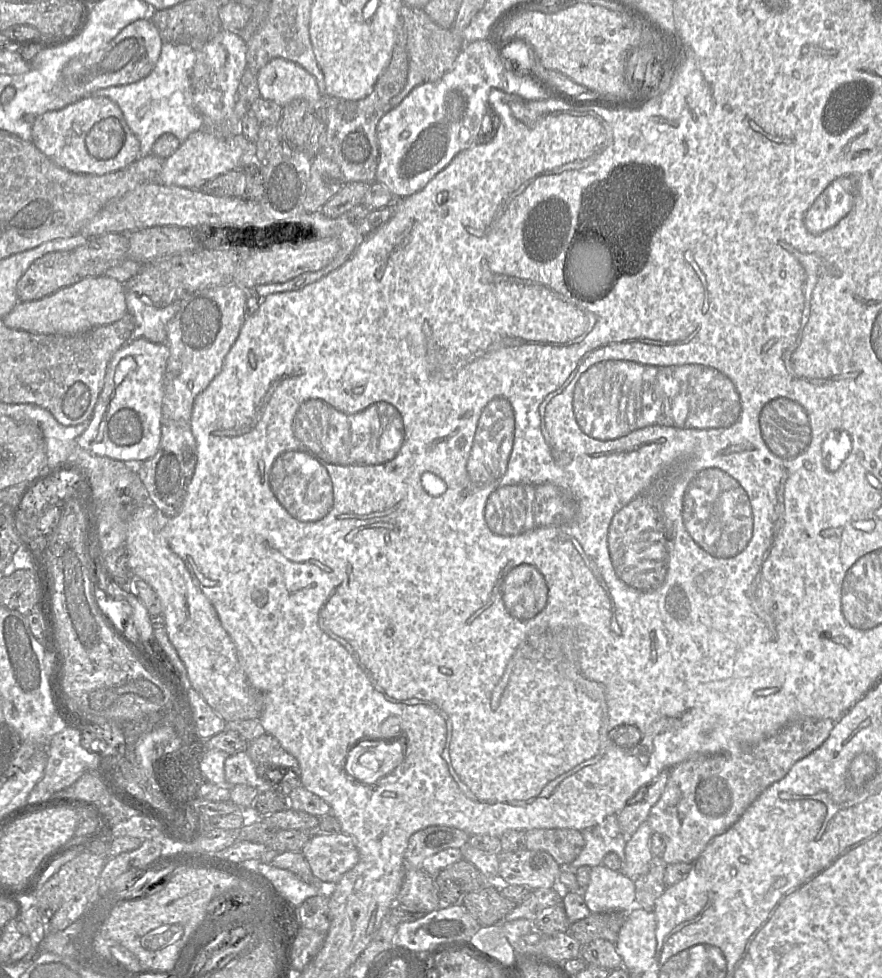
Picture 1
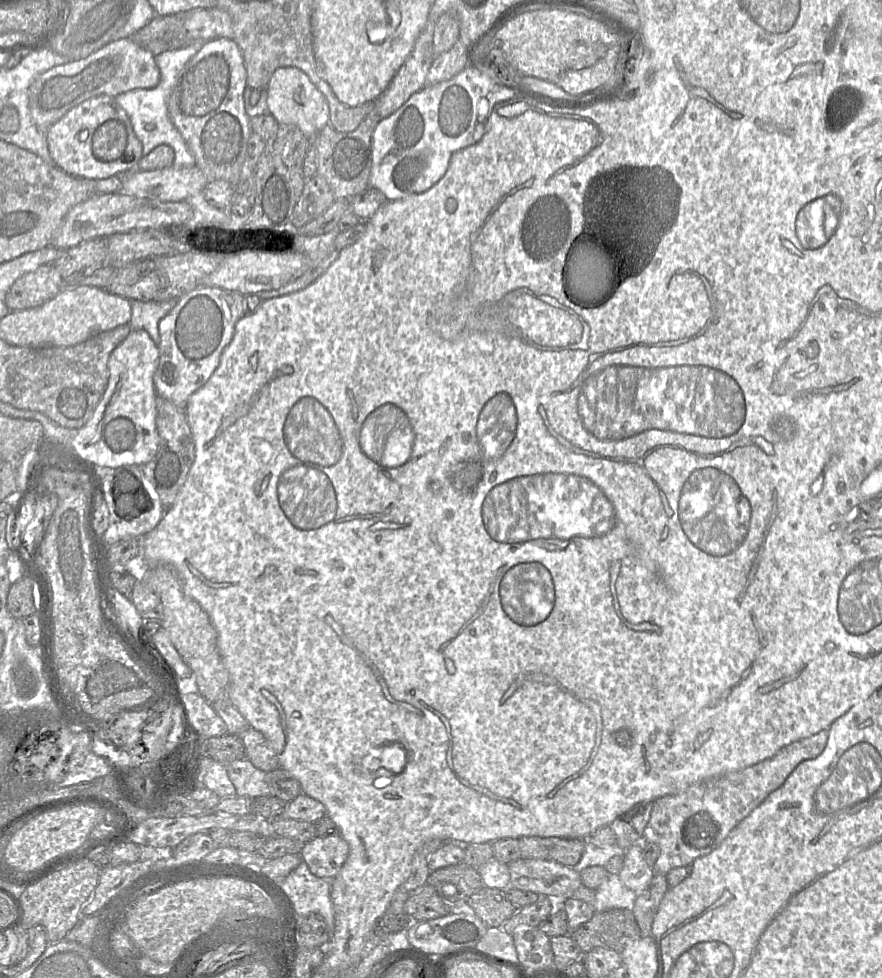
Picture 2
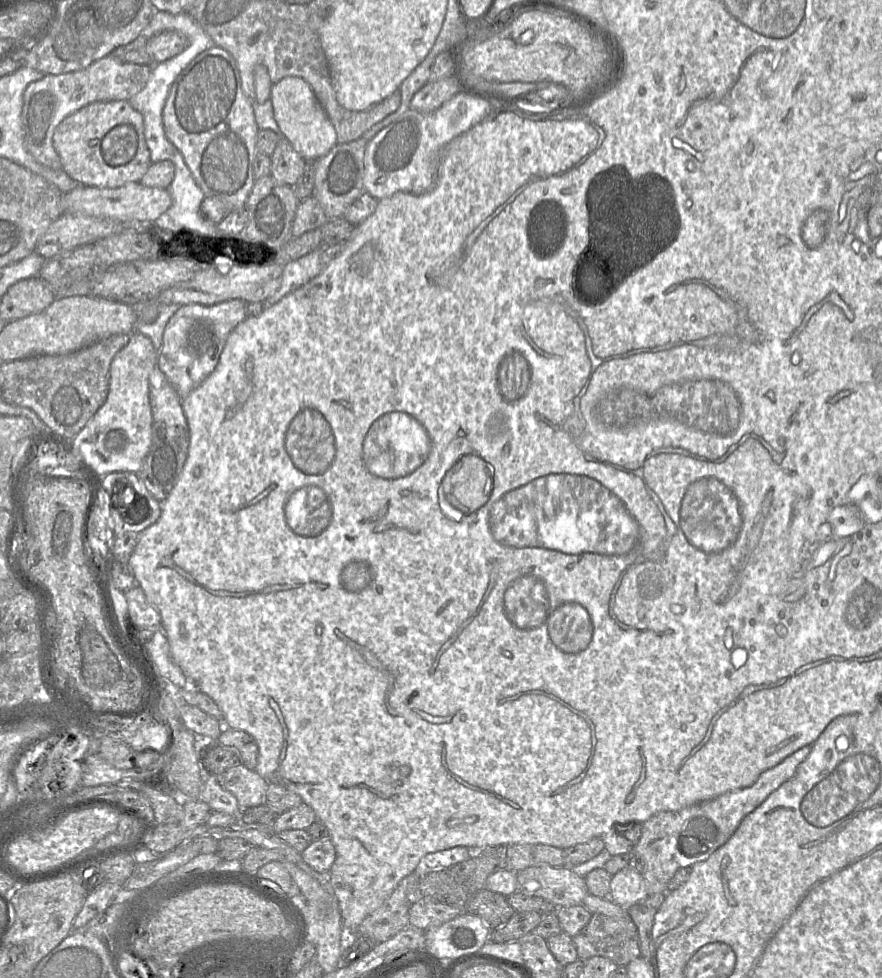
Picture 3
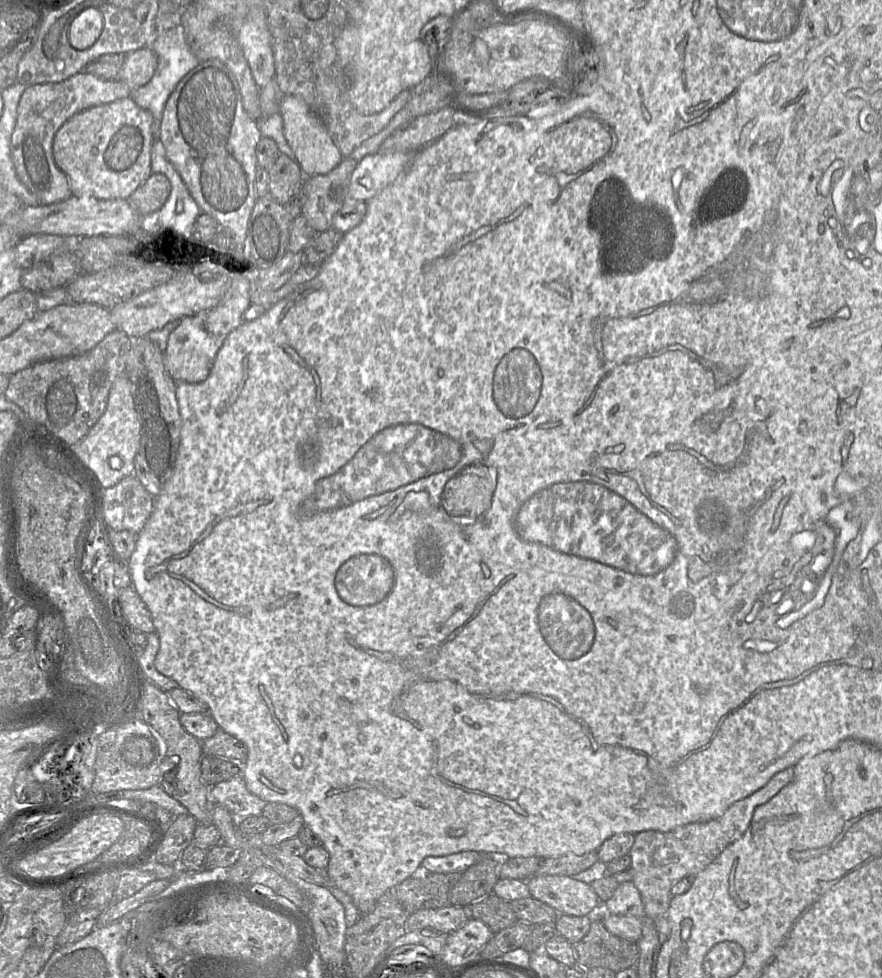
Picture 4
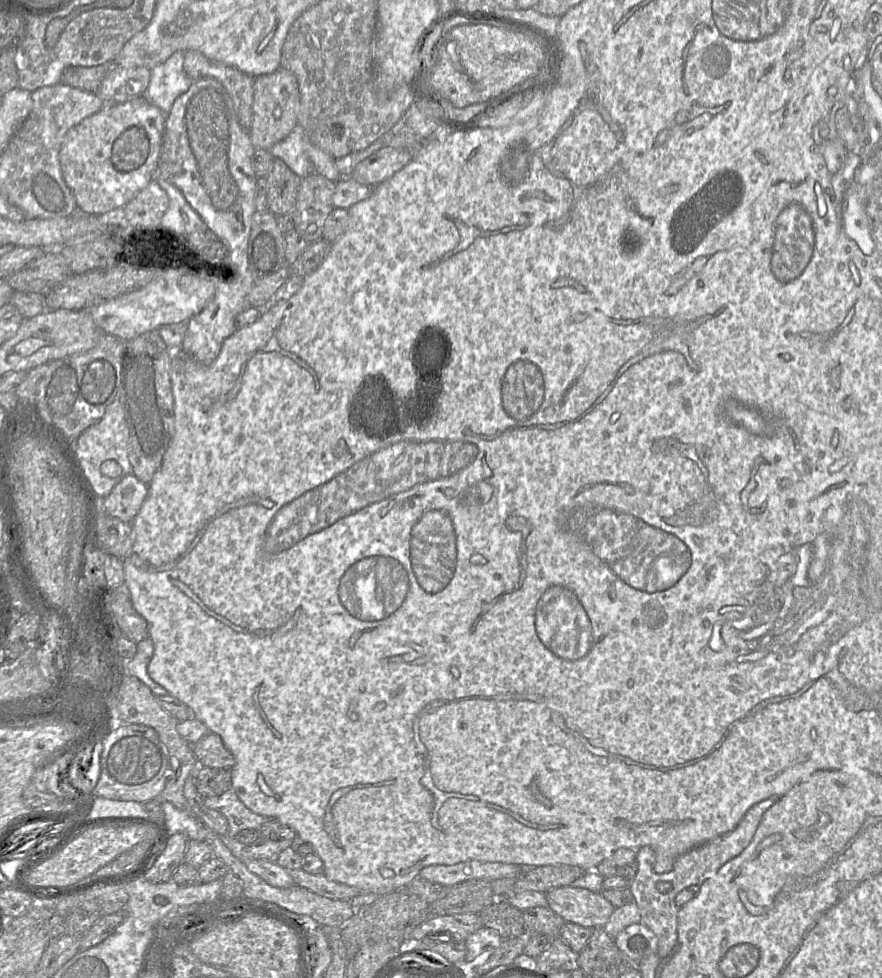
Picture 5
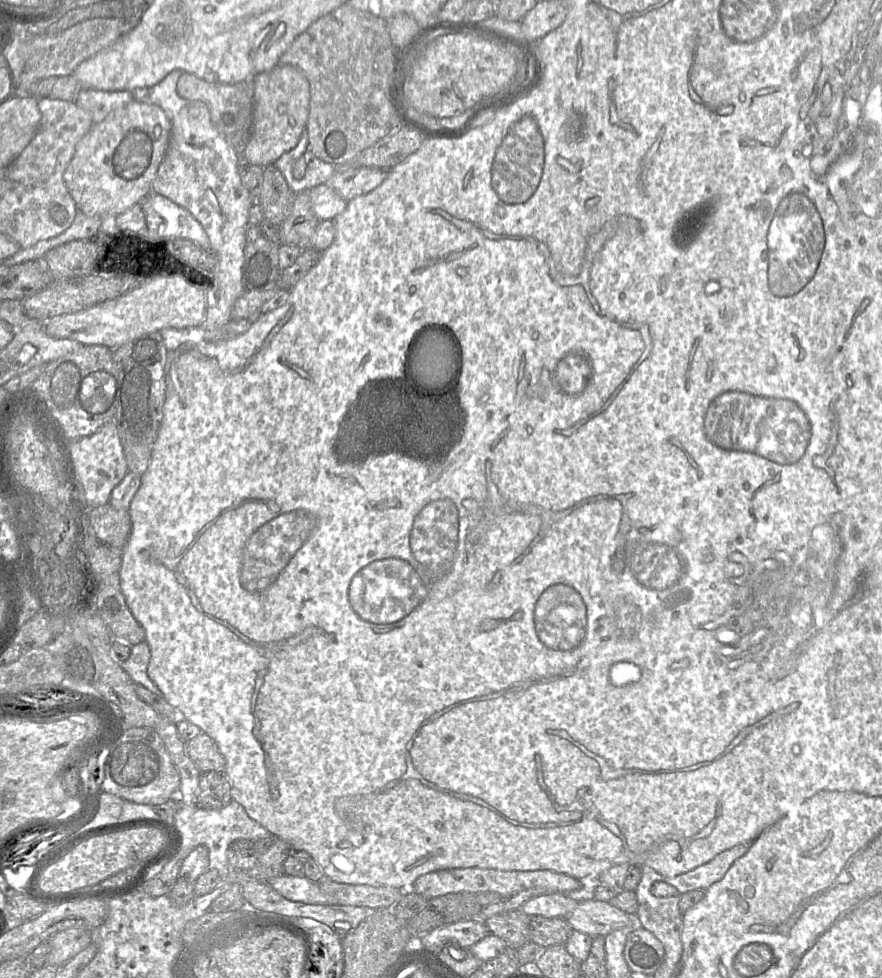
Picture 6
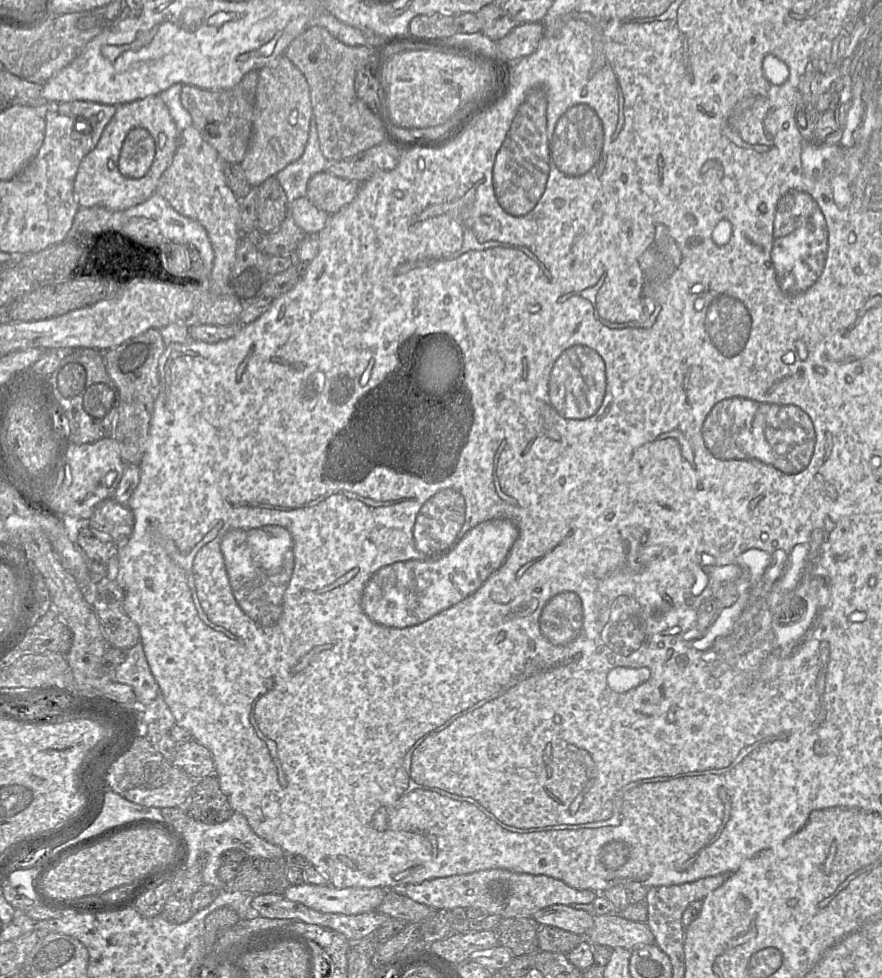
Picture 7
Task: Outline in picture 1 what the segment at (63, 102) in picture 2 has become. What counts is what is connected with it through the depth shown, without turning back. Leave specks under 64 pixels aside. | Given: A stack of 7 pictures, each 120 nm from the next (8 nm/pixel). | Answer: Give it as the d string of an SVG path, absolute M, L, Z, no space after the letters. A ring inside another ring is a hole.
M150 19L137 20L125 28L99 51L86 56L80 56L69 61L62 70L62 82L64 88L69 91L71 103L92 95L98 89L124 86L140 81L147 77L155 68L159 59L163 41L157 28Z

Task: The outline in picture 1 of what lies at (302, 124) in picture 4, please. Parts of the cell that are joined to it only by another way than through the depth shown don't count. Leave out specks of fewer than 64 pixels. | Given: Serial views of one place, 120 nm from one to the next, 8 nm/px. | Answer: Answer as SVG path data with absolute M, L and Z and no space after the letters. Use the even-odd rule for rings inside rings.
M284 58L270 60L259 71L256 80L260 96L264 99L272 100L282 107L296 99L306 100L313 106L318 106L322 102L322 95L314 77L300 65Z

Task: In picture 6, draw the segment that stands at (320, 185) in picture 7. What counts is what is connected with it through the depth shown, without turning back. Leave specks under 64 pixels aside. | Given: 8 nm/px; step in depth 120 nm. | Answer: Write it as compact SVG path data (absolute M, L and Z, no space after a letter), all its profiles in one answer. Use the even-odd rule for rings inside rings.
M371 167L349 168L335 172L327 184L348 202L376 189L387 177L388 170Z

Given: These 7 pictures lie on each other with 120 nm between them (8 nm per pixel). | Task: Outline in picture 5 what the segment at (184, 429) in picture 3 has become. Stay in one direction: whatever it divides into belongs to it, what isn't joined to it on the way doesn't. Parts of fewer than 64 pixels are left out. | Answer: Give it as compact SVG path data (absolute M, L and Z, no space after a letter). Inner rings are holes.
M158 331L126 342L120 396L130 432L129 461L132 474L148 485L159 470L174 435L174 397L171 384L171 351Z

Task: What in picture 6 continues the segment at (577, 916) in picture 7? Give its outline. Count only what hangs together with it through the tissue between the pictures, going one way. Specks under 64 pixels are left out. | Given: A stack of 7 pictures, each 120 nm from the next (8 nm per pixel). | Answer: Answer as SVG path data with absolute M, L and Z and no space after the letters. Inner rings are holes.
M551 893L530 897L520 906L520 909L528 916L567 919L577 904L578 902L568 897L566 893Z

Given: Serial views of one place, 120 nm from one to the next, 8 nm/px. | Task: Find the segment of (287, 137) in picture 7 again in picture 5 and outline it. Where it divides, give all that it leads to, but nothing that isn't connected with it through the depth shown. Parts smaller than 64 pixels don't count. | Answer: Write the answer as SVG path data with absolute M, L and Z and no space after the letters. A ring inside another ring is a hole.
M279 68L271 74L255 77L250 138L255 148L269 150L284 139L297 125L300 103L299 87L294 74Z

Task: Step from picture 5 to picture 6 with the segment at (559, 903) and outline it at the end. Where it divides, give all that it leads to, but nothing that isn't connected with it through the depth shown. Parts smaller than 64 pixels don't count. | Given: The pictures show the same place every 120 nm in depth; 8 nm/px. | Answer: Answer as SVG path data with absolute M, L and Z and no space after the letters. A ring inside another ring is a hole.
M591 899L578 902L566 920L573 930L594 937L628 925L630 915L607 901Z

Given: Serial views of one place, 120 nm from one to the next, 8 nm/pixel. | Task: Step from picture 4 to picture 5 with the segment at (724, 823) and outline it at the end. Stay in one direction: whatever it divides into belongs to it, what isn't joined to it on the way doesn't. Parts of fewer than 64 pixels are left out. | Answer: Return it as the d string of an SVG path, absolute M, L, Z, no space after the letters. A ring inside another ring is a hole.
M770 797L755 804L747 811L734 830L679 856L675 860L673 868L668 872L657 873L654 870L656 853L652 847L643 846L636 850L637 873L628 888L639 908L641 923L652 930L658 939L657 954L661 960L669 957L677 946L679 907L675 903L676 895L687 887L699 886L713 876L727 861L739 855L752 840L764 813L778 799L778 797Z

